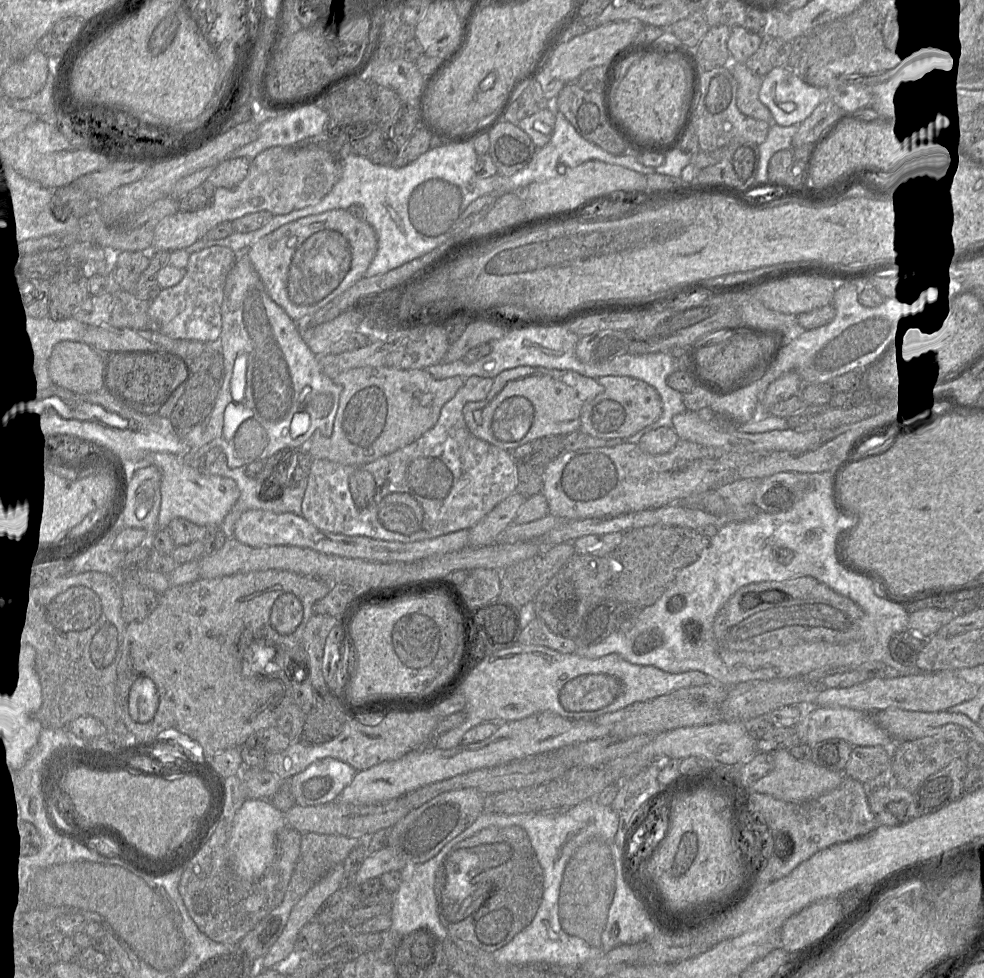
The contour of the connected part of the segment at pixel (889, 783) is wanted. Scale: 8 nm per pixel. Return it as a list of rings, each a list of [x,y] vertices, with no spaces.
[[[891,763],[890,768],[874,778],[873,780],[864,784],[866,796],[870,807],[876,817],[877,825],[887,827],[896,827],[905,824],[915,818],[920,817],[920,810],[916,804],[914,793],[895,784],[895,778],[892,775]]]

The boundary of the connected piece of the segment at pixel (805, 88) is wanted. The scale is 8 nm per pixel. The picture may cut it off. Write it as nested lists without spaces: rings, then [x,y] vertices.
[[[776,67],[762,78],[759,99],[769,109],[775,124],[800,125],[821,102],[828,99],[828,91],[806,83],[788,67]]]

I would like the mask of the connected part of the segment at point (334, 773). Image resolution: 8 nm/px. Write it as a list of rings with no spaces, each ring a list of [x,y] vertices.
[[[325,758],[285,782],[296,805],[315,806],[336,800],[356,773],[357,770],[347,763]]]

